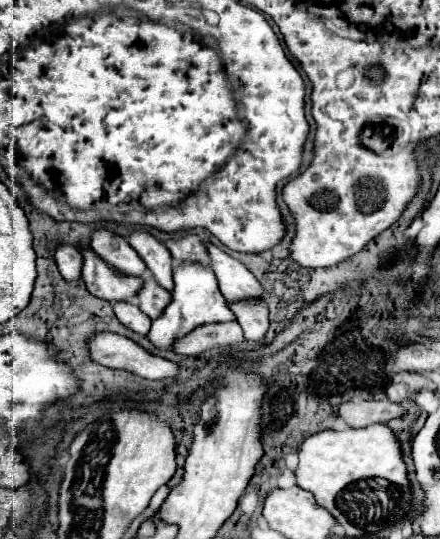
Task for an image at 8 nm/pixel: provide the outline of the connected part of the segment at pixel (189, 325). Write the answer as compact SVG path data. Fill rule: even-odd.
M173 262L173 290L171 290L171 302L167 308L161 312L157 320L153 320L151 330L149 330L149 340L157 348L171 348L171 342L175 338L185 336L193 328L207 324L207 322L225 322L225 320L235 320L233 312L227 308L227 300L221 296L217 288L215 274L205 262Z

